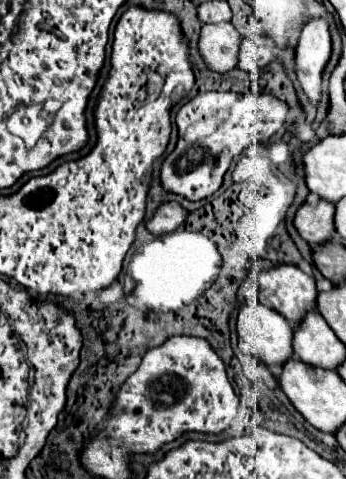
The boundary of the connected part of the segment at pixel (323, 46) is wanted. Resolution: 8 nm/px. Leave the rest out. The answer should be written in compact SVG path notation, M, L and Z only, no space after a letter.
M322 16L306 22L298 38L294 62L298 82L310 102L318 102L322 96L322 70L330 58L330 48L328 22Z

